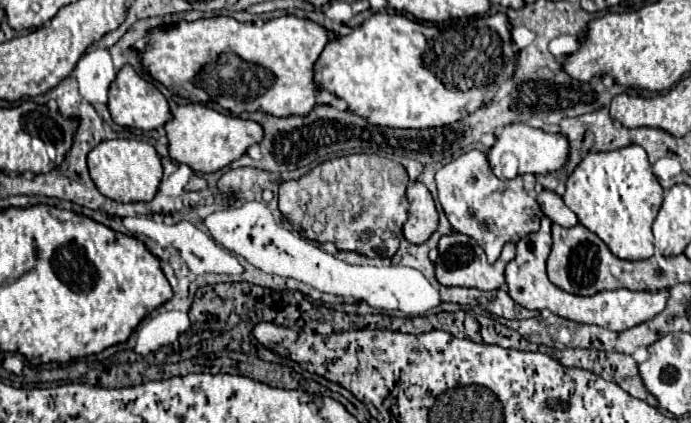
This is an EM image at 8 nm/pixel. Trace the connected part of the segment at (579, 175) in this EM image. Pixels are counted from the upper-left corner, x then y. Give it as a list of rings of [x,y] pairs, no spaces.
[[[640,145],[598,153],[590,151],[570,173],[562,199],[568,209],[576,213],[580,223],[596,233],[616,257],[636,261],[654,255],[652,221],[662,205],[664,191]]]

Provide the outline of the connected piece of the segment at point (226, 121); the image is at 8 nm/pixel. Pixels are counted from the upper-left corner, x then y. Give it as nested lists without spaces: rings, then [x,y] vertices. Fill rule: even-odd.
[[[188,103],[172,109],[172,119],[164,125],[168,137],[170,157],[178,163],[192,167],[196,173],[214,173],[234,159],[242,157],[252,143],[262,139],[262,127],[254,121],[246,121],[234,115],[222,115],[206,105]]]

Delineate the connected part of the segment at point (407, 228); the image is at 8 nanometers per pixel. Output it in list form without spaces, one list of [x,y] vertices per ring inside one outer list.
[[[414,181],[408,185],[408,221],[404,223],[404,237],[410,243],[424,243],[438,227],[438,211],[430,191],[424,183]]]

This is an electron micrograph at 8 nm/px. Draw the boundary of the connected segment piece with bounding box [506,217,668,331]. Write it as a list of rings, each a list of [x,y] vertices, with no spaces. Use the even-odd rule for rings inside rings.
[[[548,217],[542,219],[542,225],[536,233],[522,237],[516,243],[516,257],[508,263],[506,267],[506,285],[508,285],[508,295],[526,309],[532,311],[542,311],[550,309],[558,317],[576,321],[576,323],[594,323],[610,331],[626,331],[630,327],[636,327],[644,321],[654,319],[668,301],[668,291],[630,291],[630,289],[616,289],[616,291],[600,291],[592,297],[578,297],[572,293],[562,291],[554,283],[550,283],[546,275],[546,259],[550,253],[552,237],[550,237],[550,225],[552,221]]]

